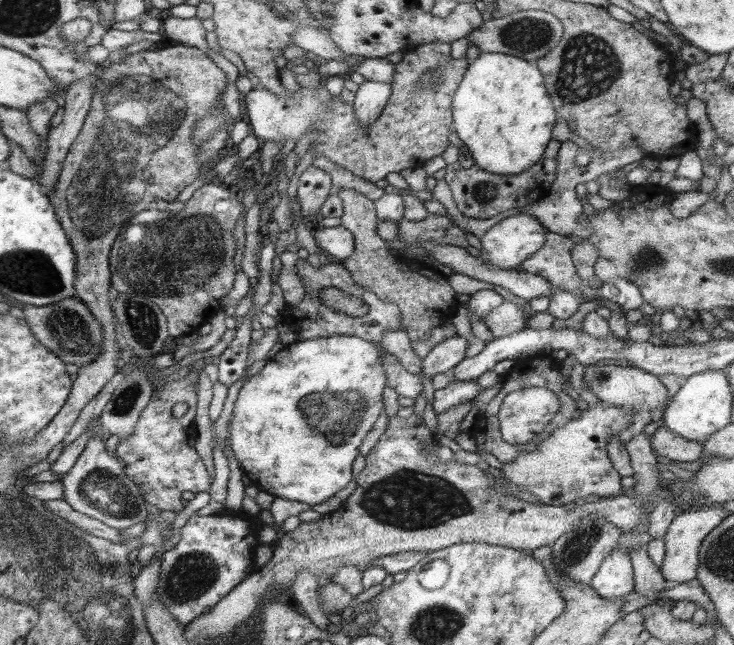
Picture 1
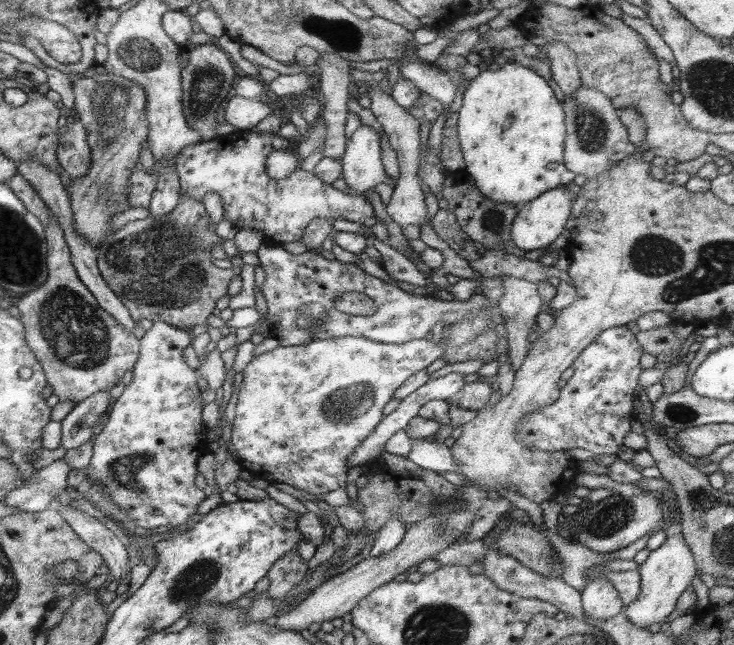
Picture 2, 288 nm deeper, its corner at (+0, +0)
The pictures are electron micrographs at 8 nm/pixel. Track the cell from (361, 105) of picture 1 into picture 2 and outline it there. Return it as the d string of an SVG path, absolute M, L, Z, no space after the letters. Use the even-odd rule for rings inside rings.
M361 124L347 140L345 154L341 156L341 172L343 180L351 188L351 196L363 196L379 182L389 180L381 166L379 142L381 136L365 124Z

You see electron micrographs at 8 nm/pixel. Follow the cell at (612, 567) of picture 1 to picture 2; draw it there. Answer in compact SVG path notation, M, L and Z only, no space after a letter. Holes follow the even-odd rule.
M607 576L589 578L589 584L581 590L581 604L591 618L613 618L623 612L623 602L613 582Z

